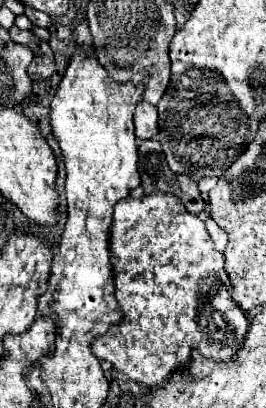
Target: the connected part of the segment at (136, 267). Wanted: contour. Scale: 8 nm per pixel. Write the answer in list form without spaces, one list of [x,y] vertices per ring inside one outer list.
[[[150,193],[144,195],[142,199],[132,199],[126,197],[124,201],[120,201],[114,207],[114,219],[112,219],[112,229],[110,229],[110,265],[112,265],[112,273],[114,273],[114,287],[116,287],[116,299],[118,299],[118,307],[122,311],[122,321],[118,327],[110,329],[110,333],[106,333],[104,337],[96,339],[92,343],[92,353],[100,359],[100,361],[108,361],[114,365],[116,371],[124,373],[128,379],[142,383],[144,387],[156,387],[160,385],[164,379],[168,379],[174,371],[178,369],[186,369],[186,363],[190,361],[190,353],[192,349],[198,349],[200,355],[204,355],[206,359],[212,361],[230,361],[232,357],[236,357],[236,353],[240,351],[240,345],[244,345],[244,337],[248,333],[248,319],[246,313],[240,311],[240,305],[236,305],[236,301],[232,299],[230,291],[232,291],[232,283],[228,281],[228,273],[224,269],[224,255],[220,251],[216,251],[210,235],[206,233],[204,221],[198,219],[198,215],[192,215],[186,211],[186,207],[170,193]]]

